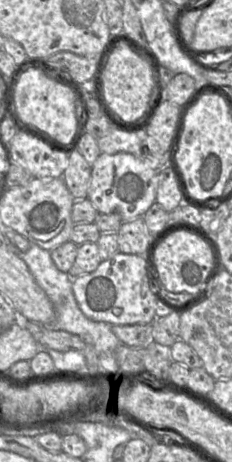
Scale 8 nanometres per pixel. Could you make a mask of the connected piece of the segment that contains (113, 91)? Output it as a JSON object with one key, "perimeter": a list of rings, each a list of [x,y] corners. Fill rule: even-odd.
{"perimeter":[[[124,43],[110,55],[100,74],[100,93],[104,105],[123,120],[132,121],[144,112],[152,88],[149,64]]]}

